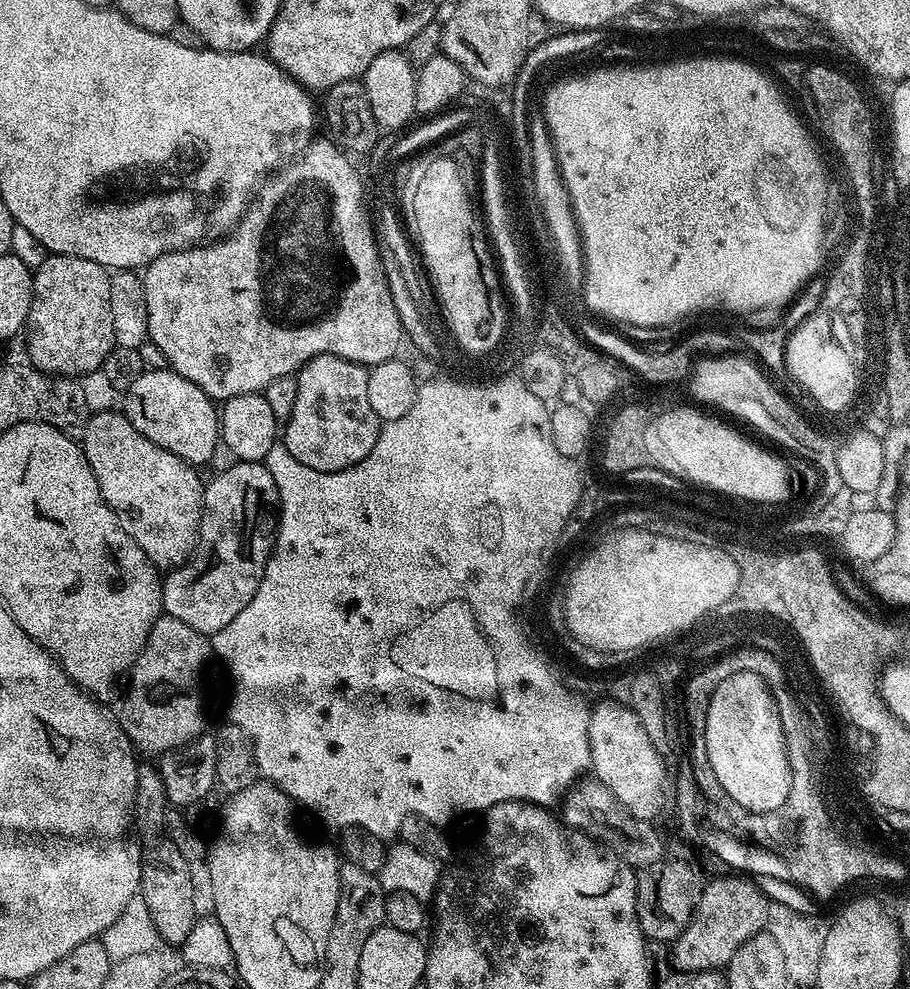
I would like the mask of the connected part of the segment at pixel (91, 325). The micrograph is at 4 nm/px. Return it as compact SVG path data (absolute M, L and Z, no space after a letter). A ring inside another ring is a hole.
M45 255L44 260L34 269L32 278L32 309L28 311L28 356L32 367L39 368L54 376L95 374L98 366L116 347L114 321L110 314L110 272L90 258L77 256Z

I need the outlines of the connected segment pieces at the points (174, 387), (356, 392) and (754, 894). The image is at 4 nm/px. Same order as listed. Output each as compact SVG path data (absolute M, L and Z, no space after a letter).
M168 368L145 370L122 397L122 411L128 421L150 442L170 450L187 464L201 466L221 447L220 417L217 405L194 382Z
M329 352L315 356L295 373L298 398L294 402L294 410L283 425L282 443L286 450L290 450L290 454L294 454L294 458L298 458L298 462L302 462L302 466L310 466L310 470L323 472L346 470L362 462L362 458L366 458L366 454L374 450L374 442L378 442L382 422L370 407L370 397L366 394L368 374L369 369L365 365L356 364L346 358L338 358Z
M728 874L721 880L712 880L705 886L704 892L699 893L696 907L692 910L692 917L688 925L682 930L682 934L671 941L672 968L678 972L715 972L727 969L728 964L734 958L734 954L743 946L751 936L765 931L768 920L768 908L770 901L764 892L751 879L740 874Z

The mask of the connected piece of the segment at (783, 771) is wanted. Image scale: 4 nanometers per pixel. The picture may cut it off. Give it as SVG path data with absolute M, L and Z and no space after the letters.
M733 671L725 675L723 682L714 690L706 714L706 754L710 754L710 766L722 782L722 790L751 812L773 812L786 802L792 789L792 767L788 761L789 741L784 740L784 724L780 721L780 708L768 689L768 684L756 672Z

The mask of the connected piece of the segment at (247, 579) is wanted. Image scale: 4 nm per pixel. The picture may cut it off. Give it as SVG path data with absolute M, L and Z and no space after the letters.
M255 460L232 462L225 472L220 472L212 481L207 481L204 484L204 507L200 510L200 535L194 555L179 568L171 569L162 580L164 612L178 618L178 622L186 622L186 626L209 638L222 630L222 626L227 626L236 615L242 614L246 602L254 598L272 556L279 507L278 486L274 486L274 478L270 478L267 463Z

